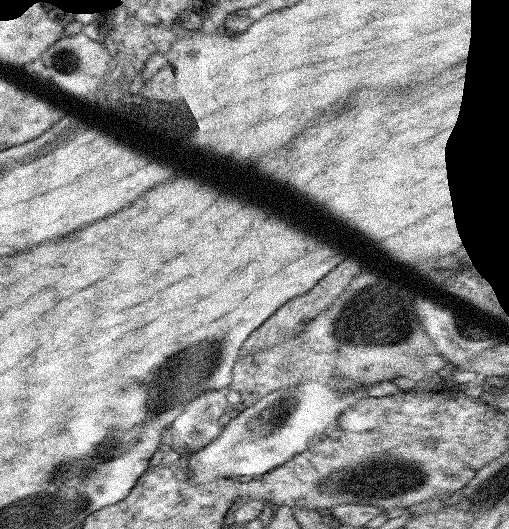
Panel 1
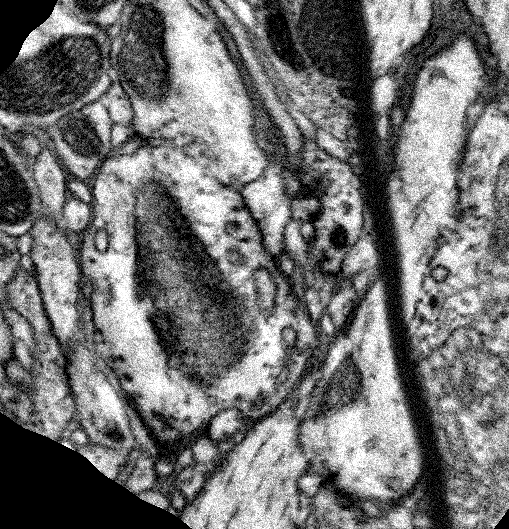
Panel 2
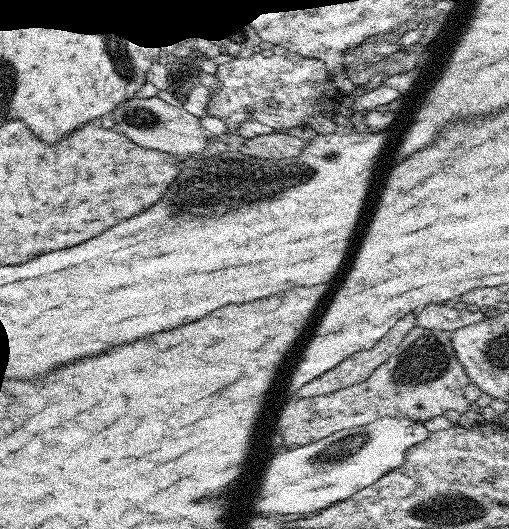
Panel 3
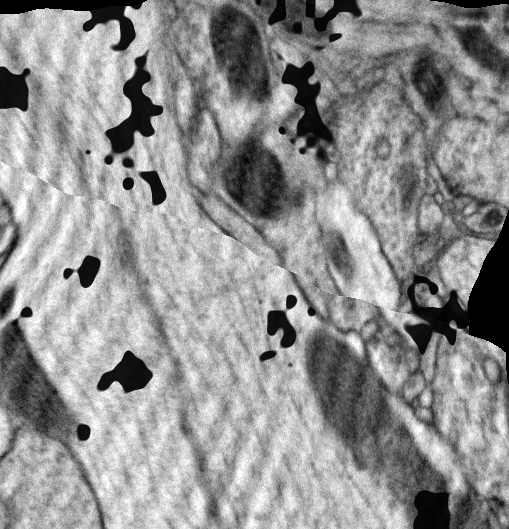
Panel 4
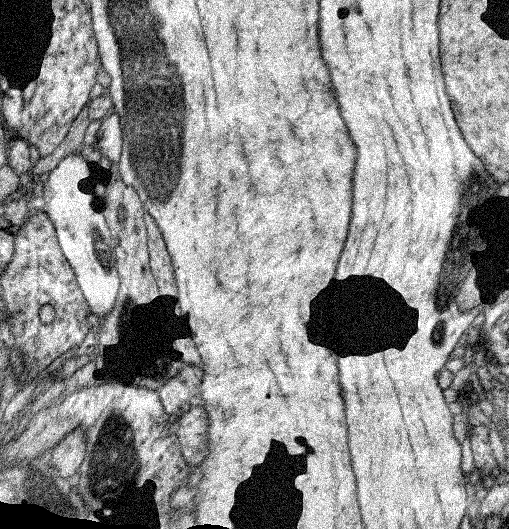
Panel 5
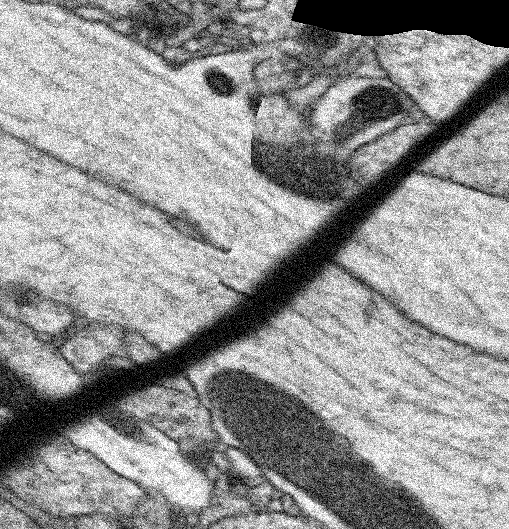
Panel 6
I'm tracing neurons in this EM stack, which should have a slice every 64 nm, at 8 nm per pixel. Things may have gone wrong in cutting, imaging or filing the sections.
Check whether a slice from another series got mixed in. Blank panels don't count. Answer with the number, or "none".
2

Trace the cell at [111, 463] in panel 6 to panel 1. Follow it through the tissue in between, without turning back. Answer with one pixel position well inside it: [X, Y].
[258, 438]

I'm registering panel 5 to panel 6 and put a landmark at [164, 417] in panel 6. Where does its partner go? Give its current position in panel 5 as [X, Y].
[120, 231]

